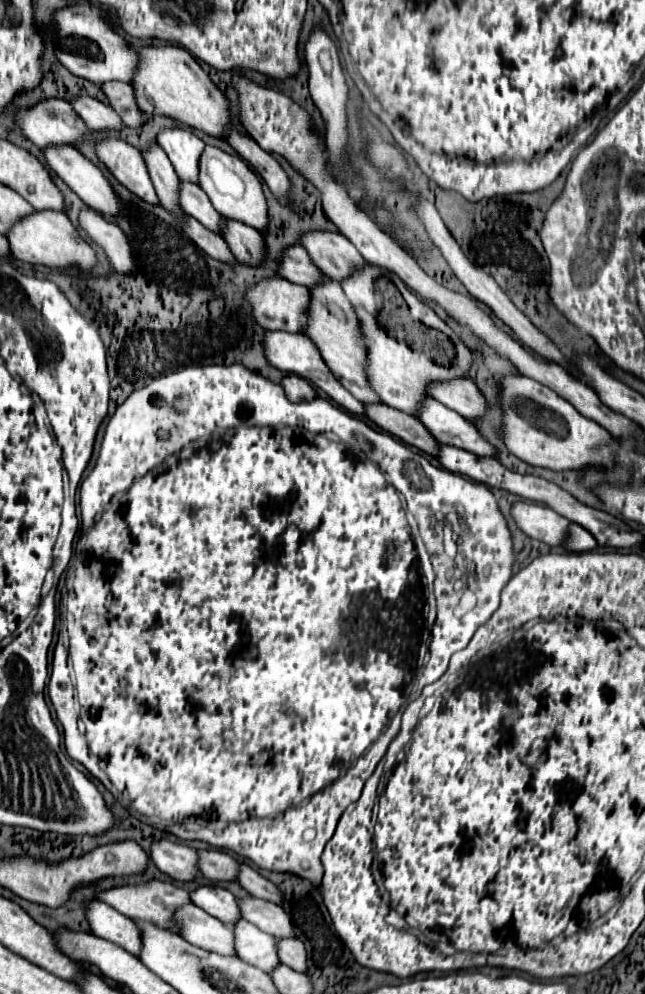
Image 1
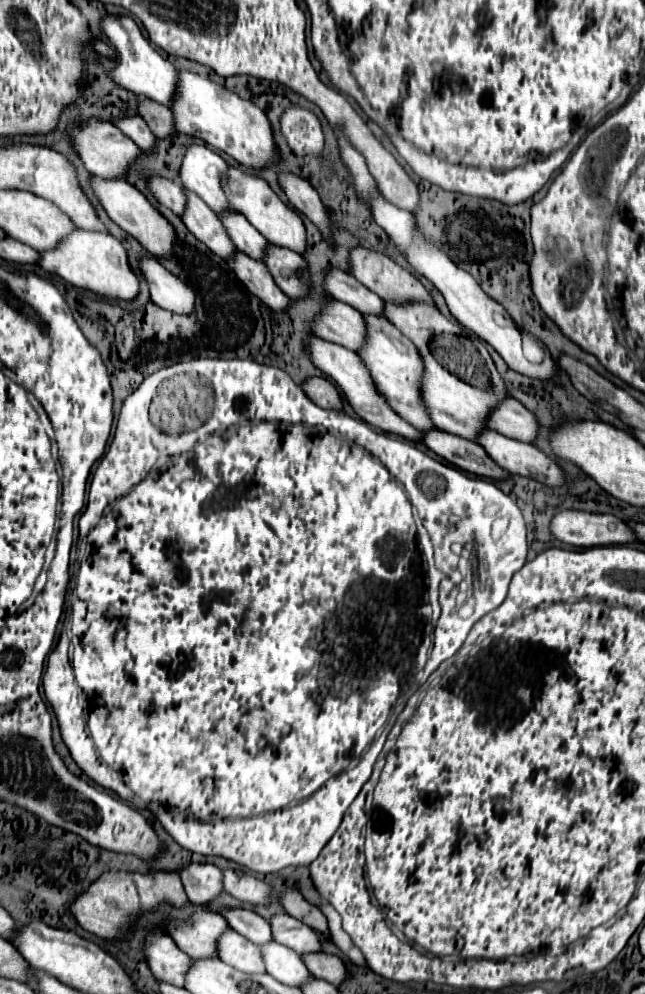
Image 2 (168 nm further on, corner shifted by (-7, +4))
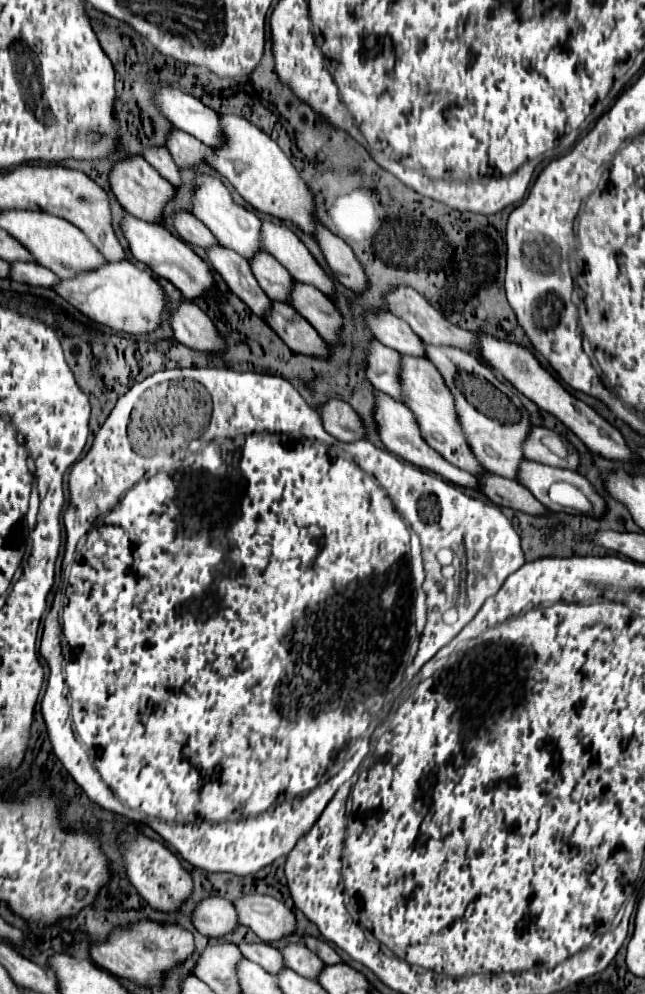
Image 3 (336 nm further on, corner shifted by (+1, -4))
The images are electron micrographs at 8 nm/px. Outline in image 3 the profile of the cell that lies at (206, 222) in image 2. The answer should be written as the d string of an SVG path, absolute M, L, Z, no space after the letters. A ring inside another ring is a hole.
M206 247L210 265L220 273L232 293L236 293L258 317L264 317L268 311L270 299L260 289L258 281L248 269L248 261L228 247Z

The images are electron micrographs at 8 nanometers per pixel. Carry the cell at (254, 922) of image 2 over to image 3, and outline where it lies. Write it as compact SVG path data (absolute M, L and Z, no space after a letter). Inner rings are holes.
M242 941L238 945L238 949L240 949L240 953L246 959L262 965L272 975L276 973L276 969L282 969L284 967L282 957L280 957L280 951L276 947L272 947L270 943L262 943L262 941L258 941L258 943L246 943L246 941Z

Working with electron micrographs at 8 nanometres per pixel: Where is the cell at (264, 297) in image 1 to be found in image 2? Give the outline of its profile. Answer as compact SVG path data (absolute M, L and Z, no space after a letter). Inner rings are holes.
M330 301L312 327L318 337L336 341L356 353L360 351L360 345L364 345L364 317L342 301Z

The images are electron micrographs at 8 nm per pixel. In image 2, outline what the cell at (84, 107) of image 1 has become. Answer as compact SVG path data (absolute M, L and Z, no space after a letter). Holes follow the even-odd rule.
M124 117L114 121L114 125L118 125L122 129L124 135L128 135L140 149L144 151L154 151L156 149L156 135L152 135L152 131L148 129L146 121L142 117Z

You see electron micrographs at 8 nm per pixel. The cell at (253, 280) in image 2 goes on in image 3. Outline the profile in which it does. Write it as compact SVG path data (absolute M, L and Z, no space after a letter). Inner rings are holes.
M272 301L264 321L278 333L278 337L292 351L316 357L328 355L328 349L322 337L316 333L316 329L308 325L308 321L304 321L304 317L300 317L296 311L292 311L288 303Z

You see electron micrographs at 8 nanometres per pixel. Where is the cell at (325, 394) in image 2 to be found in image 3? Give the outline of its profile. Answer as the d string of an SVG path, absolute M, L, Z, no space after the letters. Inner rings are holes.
M328 399L324 405L320 405L318 413L324 429L338 441L348 443L364 437L362 421L358 419L356 411L348 403L340 399Z

